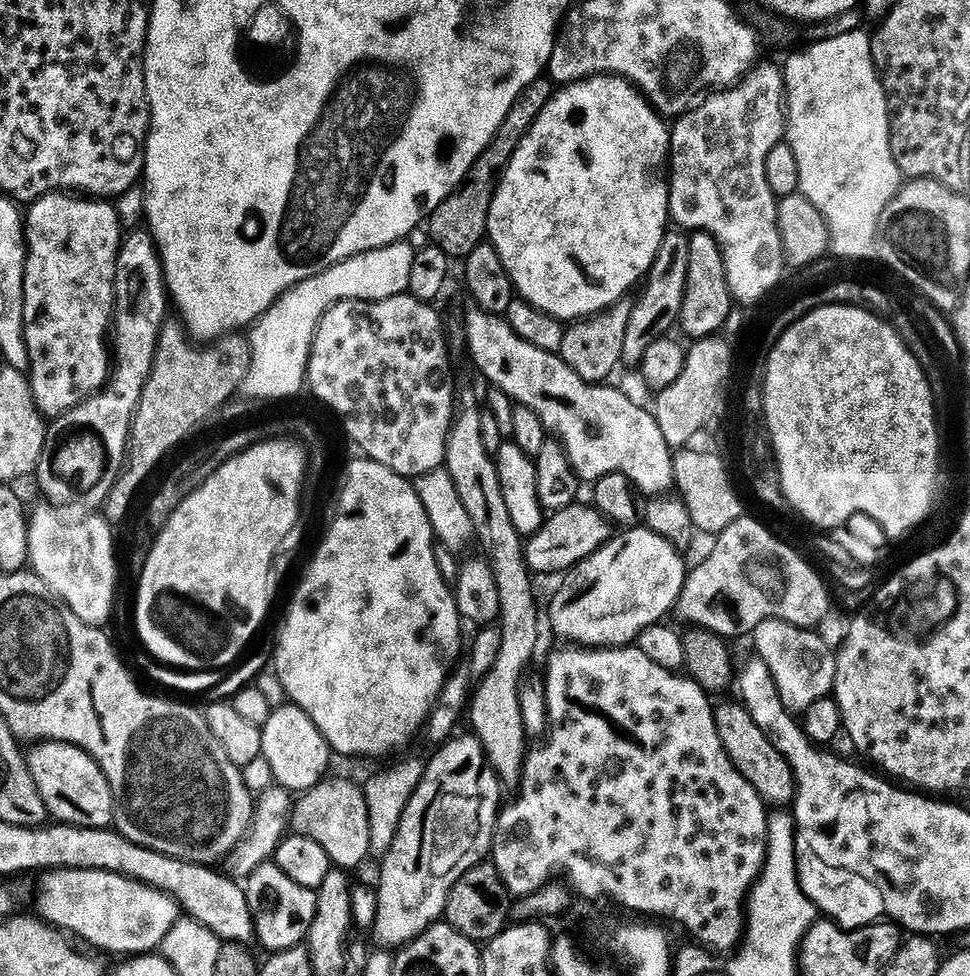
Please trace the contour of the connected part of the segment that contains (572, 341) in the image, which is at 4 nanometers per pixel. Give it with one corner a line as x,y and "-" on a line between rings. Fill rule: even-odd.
625,298
610,306
605,312
590,316
586,320
569,323
564,330
559,356
566,366
578,374
581,382
593,385
603,385
621,367
623,347
625,345
626,328
629,325
633,301

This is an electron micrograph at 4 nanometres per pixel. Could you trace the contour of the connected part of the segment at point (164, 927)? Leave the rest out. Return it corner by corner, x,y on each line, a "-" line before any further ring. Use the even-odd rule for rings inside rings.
68,868
45,873
38,886
37,915
52,927
76,934
100,952
121,956
153,953
180,917
179,903
173,896
127,876

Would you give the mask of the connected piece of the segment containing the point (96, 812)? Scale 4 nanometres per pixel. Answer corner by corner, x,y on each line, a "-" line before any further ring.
57,740
36,742
29,748
26,752
29,773
53,821
80,828
113,827
116,811
112,787
96,759
78,746

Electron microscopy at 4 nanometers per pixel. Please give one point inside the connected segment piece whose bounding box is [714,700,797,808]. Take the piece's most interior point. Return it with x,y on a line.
754,757

